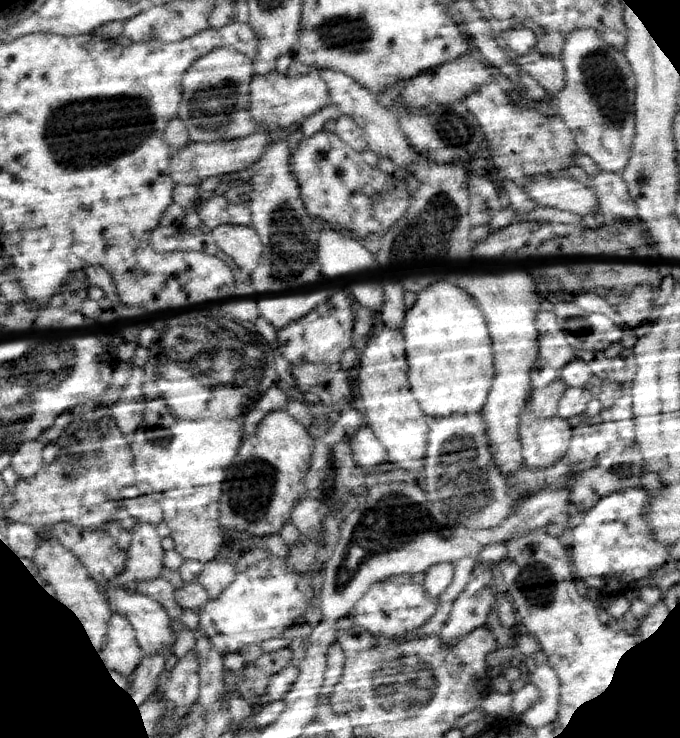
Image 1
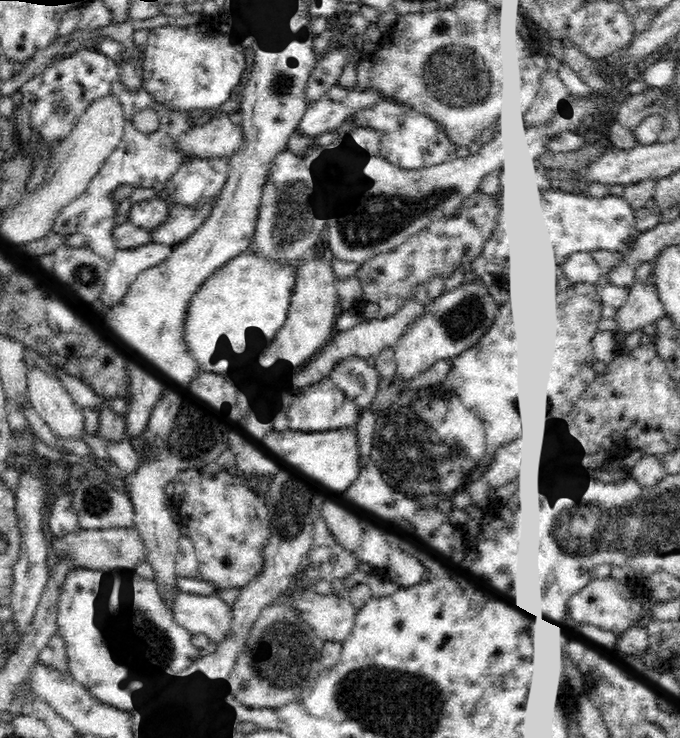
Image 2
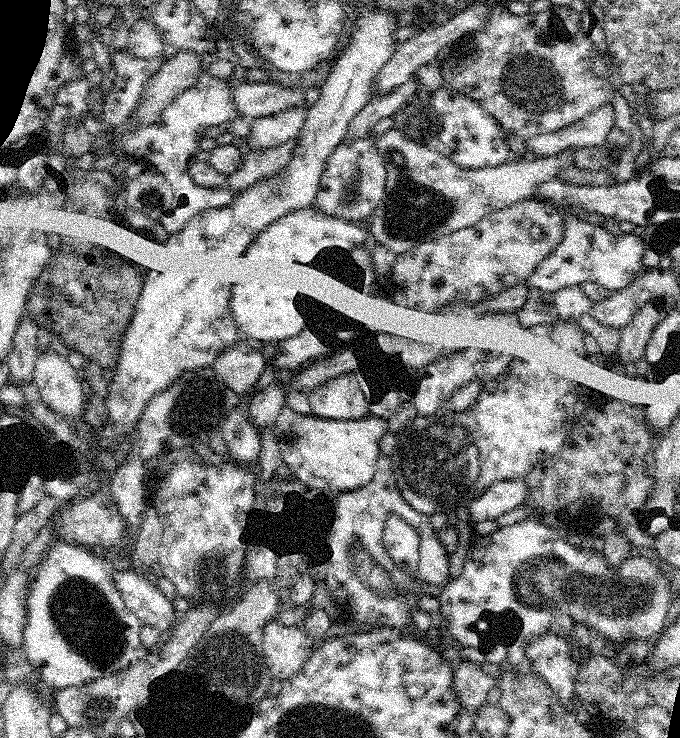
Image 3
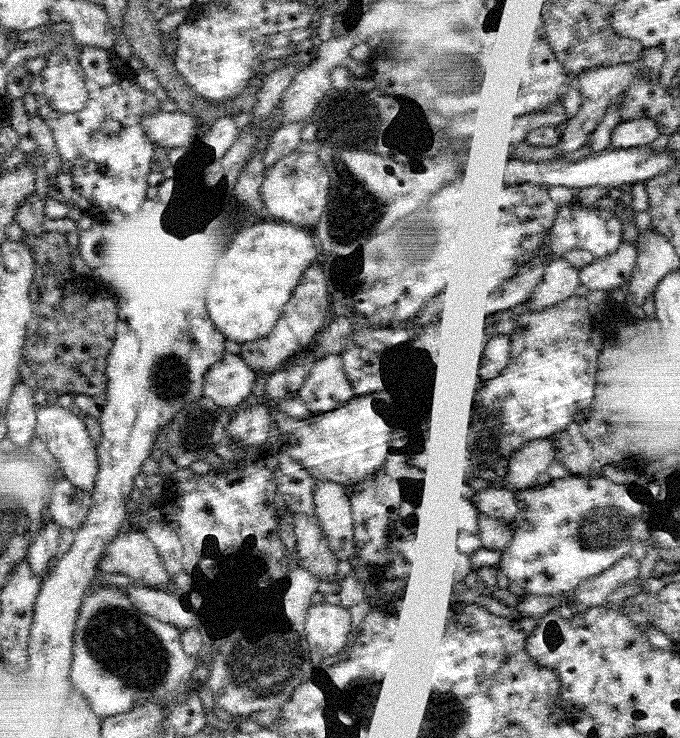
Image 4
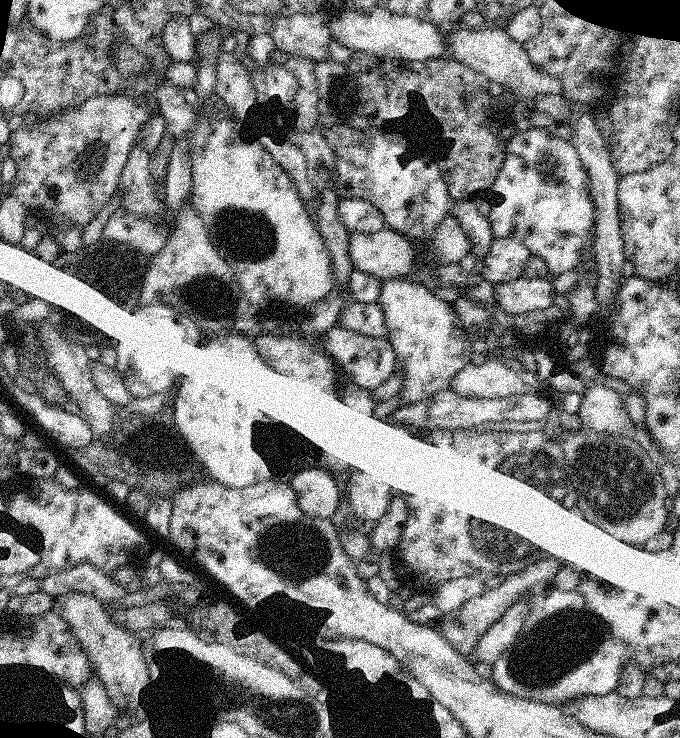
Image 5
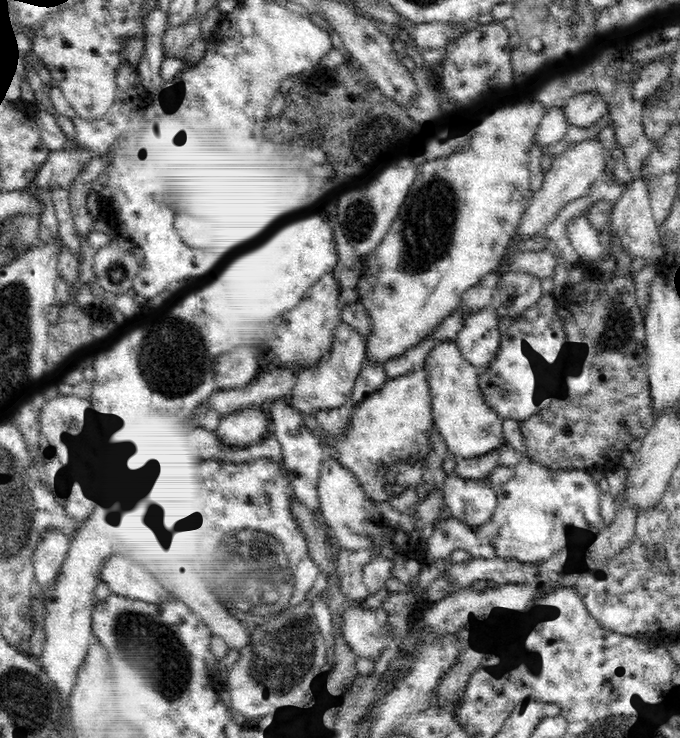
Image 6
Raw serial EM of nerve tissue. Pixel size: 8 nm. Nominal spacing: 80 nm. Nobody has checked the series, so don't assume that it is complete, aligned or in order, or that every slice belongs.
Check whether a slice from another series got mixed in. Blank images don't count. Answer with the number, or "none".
none

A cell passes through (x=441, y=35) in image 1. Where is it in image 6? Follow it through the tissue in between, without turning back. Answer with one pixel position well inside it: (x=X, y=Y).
(x=168, y=684)

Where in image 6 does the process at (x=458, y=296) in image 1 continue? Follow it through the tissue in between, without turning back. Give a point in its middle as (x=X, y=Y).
(x=292, y=246)

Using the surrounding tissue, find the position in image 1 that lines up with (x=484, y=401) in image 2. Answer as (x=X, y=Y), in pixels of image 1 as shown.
(x=190, y=425)

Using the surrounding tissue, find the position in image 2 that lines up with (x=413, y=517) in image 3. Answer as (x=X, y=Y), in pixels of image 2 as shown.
(x=413, y=505)

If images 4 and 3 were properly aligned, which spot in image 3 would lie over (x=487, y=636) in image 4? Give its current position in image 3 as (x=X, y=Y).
(x=406, y=668)

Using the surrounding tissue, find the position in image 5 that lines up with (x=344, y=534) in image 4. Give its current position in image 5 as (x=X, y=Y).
(x=514, y=377)

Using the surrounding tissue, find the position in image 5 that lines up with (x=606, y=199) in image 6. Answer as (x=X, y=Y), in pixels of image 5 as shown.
(x=264, y=50)

